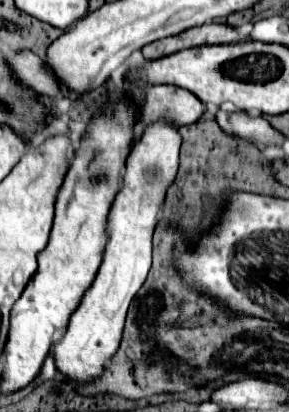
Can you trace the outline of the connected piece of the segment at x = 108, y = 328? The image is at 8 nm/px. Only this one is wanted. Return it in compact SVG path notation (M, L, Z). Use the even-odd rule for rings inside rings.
M165 119L149 123L143 129L141 139L133 145L131 155L127 157L121 191L109 215L109 241L103 263L91 289L71 315L65 337L53 351L55 367L65 383L55 389L55 395L61 395L67 387L81 389L87 383L97 381L103 375L107 361L119 349L127 309L151 269L151 235L157 225L157 213L165 199L165 191L173 183L179 169L179 147L179 129Z

